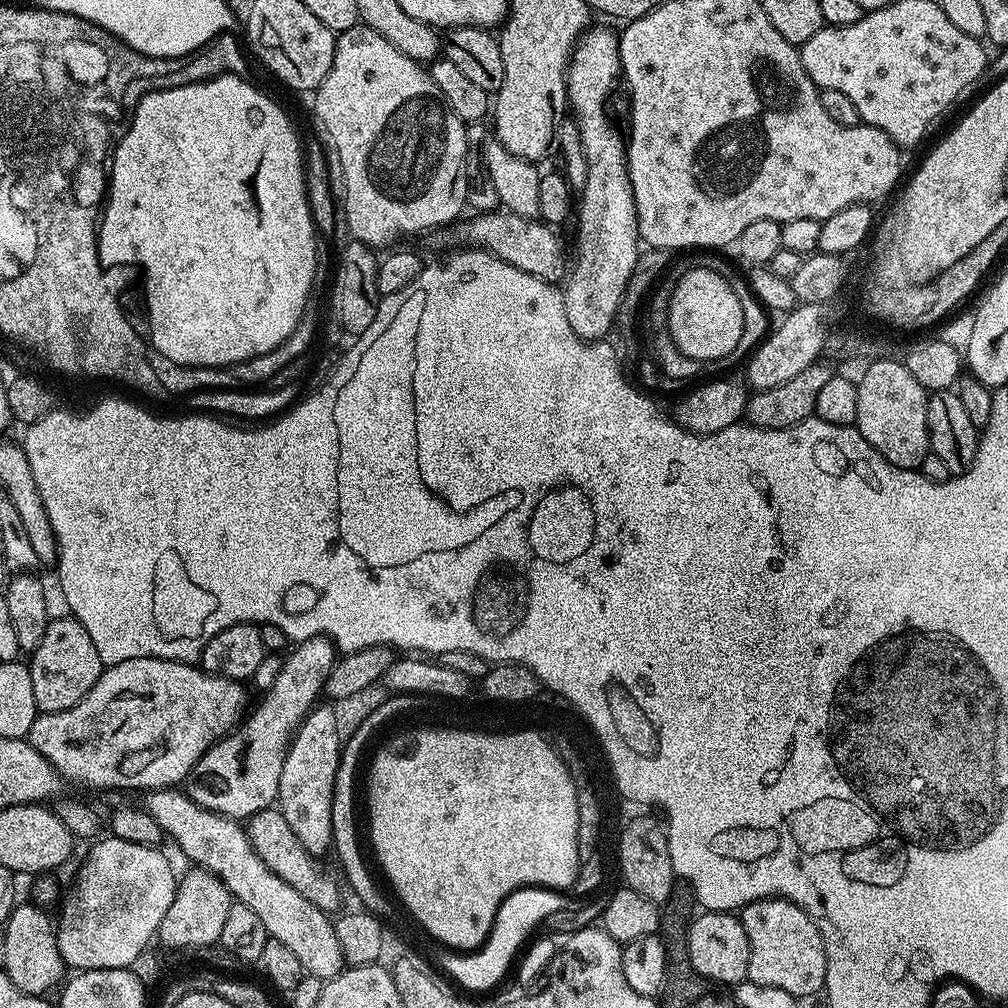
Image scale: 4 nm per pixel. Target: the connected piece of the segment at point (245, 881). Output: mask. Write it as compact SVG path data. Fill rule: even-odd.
M158 788L149 791L145 796L148 797L142 804L143 811L147 812L154 822L158 822L158 826L164 829L169 837L173 836L176 839L177 846L196 863L194 865L197 869L211 872L218 877L228 888L233 901L250 906L250 910L254 910L254 914L258 914L258 918L262 918L262 926L266 926L269 937L286 950L292 951L294 958L298 958L301 969L307 975L316 976L321 982L327 982L333 980L339 972L344 971L346 965L338 946L335 923L321 908L306 902L306 898L302 898L302 894L298 894L298 890L294 890L294 886L282 882L282 878L275 876L265 866L262 858L258 858L254 846L249 842L247 831L237 821L218 813L208 812L202 806L194 803L189 798L187 791L184 790Z

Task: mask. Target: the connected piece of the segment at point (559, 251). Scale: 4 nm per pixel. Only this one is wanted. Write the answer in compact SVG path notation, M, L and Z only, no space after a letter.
M495 211L488 212L485 216L476 216L469 224L457 223L455 225L457 238L465 240L465 245L483 248L485 252L490 252L499 260L521 268L534 278L549 282L563 281L566 276L564 244L552 233L555 231L539 219L527 220L521 216L515 216L513 212Z

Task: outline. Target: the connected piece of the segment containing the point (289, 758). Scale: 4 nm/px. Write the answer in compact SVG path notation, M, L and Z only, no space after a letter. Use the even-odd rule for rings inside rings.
M313 707L300 723L295 736L291 737L288 753L282 762L282 778L278 782L276 798L278 810L286 818L286 826L294 830L298 842L313 858L320 858L324 851L332 848L332 800L336 796L336 771L340 768L342 736L340 740L340 720L332 708Z

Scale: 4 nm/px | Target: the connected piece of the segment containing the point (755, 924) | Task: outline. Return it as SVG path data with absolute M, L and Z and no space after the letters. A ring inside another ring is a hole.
M779 898L755 900L739 913L750 942L748 980L758 986L774 986L786 994L803 998L819 993L824 986L828 959L820 937L820 925L796 904Z

